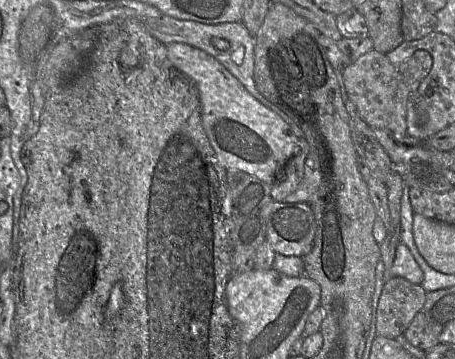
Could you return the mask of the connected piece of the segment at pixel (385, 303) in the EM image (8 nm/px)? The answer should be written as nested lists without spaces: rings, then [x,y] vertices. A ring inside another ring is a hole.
[[[398,276],[388,279],[376,310],[377,335],[390,339],[404,335],[416,314],[423,310],[426,294],[421,284]]]

